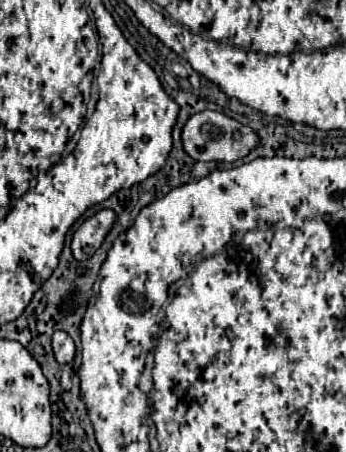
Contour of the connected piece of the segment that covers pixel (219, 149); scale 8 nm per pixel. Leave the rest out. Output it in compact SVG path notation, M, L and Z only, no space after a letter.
M203 110L203 112L193 114L181 130L181 140L183 140L183 150L193 160L205 160L205 162L209 162L209 160L235 162L235 160L247 156L259 142L257 134L251 128L225 116L223 112L213 112L213 110Z

